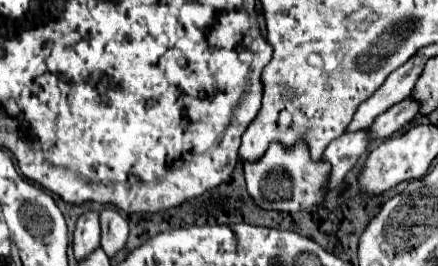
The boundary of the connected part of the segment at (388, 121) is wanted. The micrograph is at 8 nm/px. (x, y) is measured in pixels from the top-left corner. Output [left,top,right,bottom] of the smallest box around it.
[368,98,420,140]

